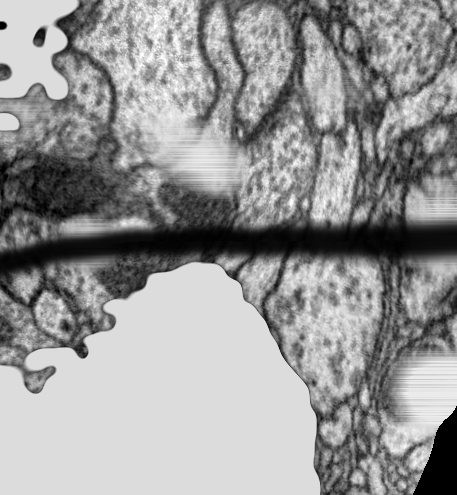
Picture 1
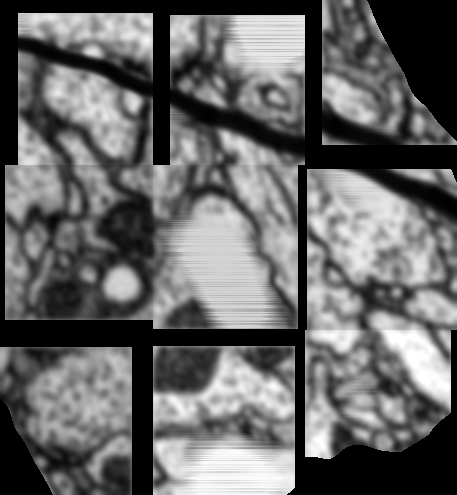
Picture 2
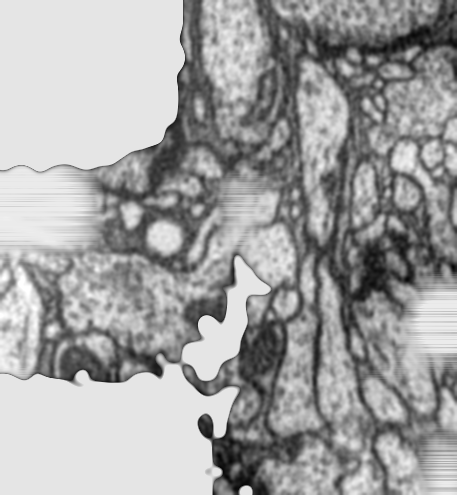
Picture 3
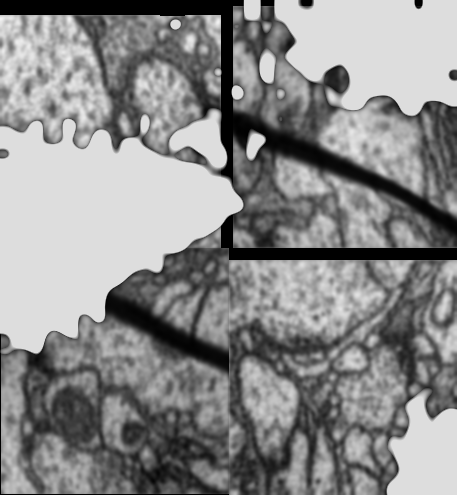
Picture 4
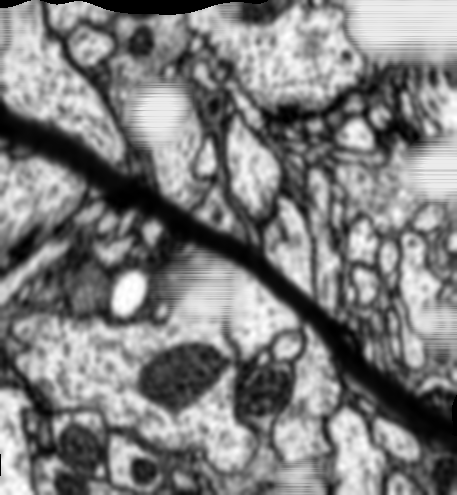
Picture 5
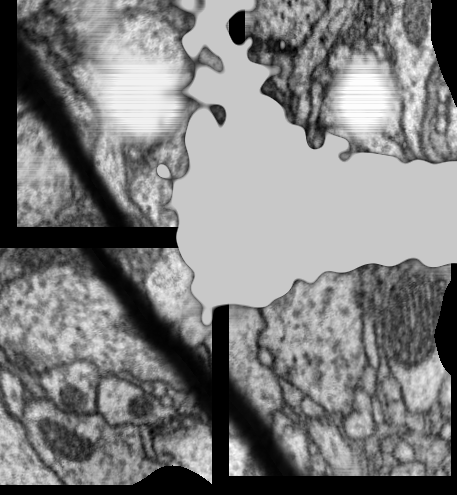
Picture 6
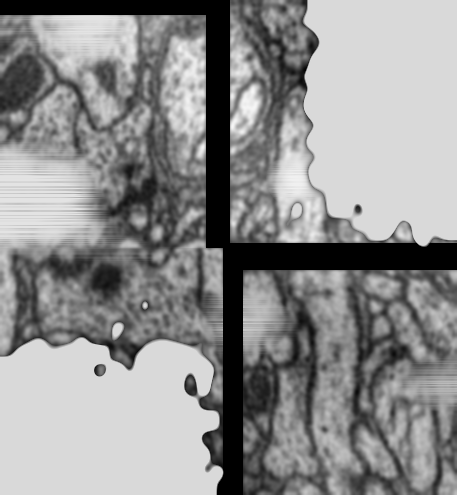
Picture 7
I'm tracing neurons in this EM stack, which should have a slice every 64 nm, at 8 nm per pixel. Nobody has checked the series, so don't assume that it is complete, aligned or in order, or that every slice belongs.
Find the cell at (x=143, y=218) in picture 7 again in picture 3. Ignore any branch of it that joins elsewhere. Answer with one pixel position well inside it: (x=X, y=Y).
(x=169, y=202)

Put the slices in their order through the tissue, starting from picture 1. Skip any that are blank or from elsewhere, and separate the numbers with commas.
1, 6, 2, 5, 4, 3, 7

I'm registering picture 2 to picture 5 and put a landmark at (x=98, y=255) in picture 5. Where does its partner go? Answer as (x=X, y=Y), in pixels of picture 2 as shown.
(x=77, y=283)

